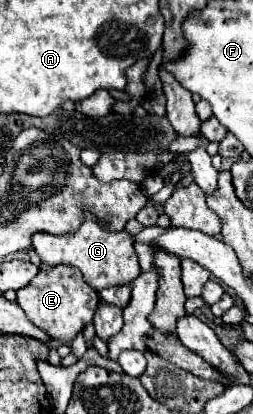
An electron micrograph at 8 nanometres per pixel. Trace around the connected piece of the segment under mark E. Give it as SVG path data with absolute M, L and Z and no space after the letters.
M55 265L49 269L41 269L31 279L31 283L17 289L17 303L21 305L25 315L29 315L29 319L37 327L47 331L53 339L71 341L85 327L85 323L93 321L95 309L99 305L99 293L83 281L83 275L81 271L77 271L77 267Z

